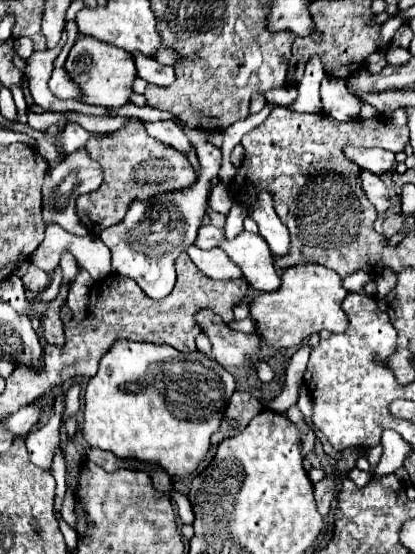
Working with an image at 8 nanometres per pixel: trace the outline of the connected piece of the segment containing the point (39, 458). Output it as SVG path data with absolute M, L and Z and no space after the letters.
M61 391L55 399L55 415L49 419L49 423L41 429L35 429L25 441L31 463L35 463L41 469L49 469L53 461L53 447L59 445L59 427L61 427L61 411L63 411L63 397Z

